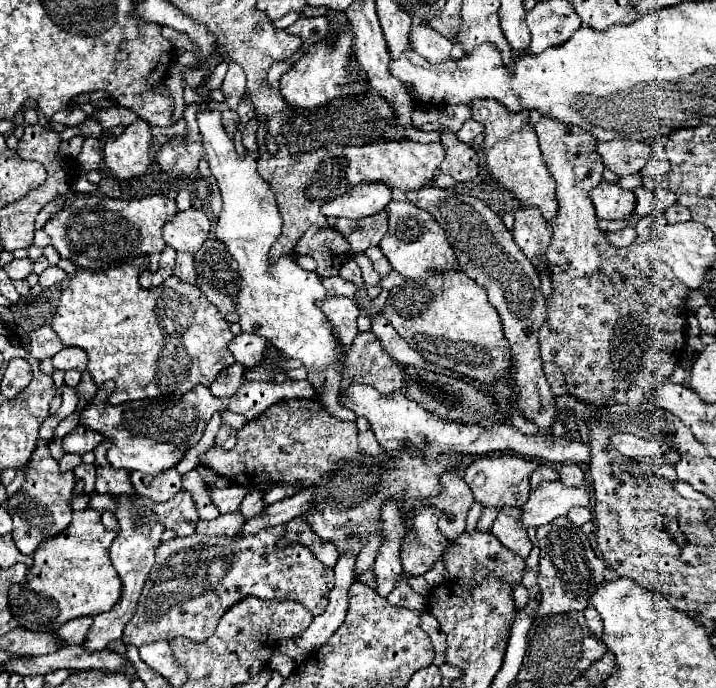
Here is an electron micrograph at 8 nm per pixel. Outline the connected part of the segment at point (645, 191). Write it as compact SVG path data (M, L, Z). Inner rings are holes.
M639 186L639 188L635 190L635 196L637 196L635 214L637 214L639 218L651 214L653 208L655 208L655 196L653 196L653 192L651 192L649 188L645 188L645 186Z

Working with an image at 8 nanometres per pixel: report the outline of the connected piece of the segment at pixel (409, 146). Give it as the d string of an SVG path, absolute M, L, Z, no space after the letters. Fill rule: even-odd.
M379 142L367 146L349 146L345 148L345 156L349 160L347 180L351 186L381 182L393 190L413 192L427 188L433 178L439 174L439 166L445 158L445 146L441 142L419 144L419 142Z

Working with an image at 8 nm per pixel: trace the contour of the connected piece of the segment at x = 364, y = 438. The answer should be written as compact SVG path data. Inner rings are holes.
M357 418L355 424L357 424L357 430L359 430L359 448L361 448L365 454L369 454L369 456L377 456L383 448L379 446L375 434L371 432L369 422L367 422L365 418Z

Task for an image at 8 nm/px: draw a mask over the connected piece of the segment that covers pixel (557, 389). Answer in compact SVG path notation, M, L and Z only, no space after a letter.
M545 364L543 370L545 370L547 382L549 382L553 394L555 394L555 396L567 394L567 386L565 386L565 378L563 378L563 374L561 374L561 368L559 368L557 364Z

